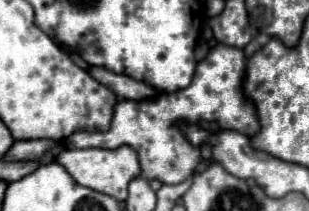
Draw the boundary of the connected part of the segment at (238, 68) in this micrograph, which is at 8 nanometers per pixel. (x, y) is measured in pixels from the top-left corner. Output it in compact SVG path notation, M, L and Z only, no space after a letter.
M216 45L206 59L196 67L194 79L186 89L174 93L160 93L150 101L118 101L114 107L112 127L106 133L86 133L78 131L64 141L68 149L118 149L122 145L132 147L138 153L142 177L158 179L162 183L180 183L190 177L200 163L200 151L192 147L178 127L176 119L198 123L198 121L216 121L220 129L240 131L244 135L258 133L260 125L256 119L254 105L242 95L242 77L246 71L246 57L242 49L226 49L226 45Z

